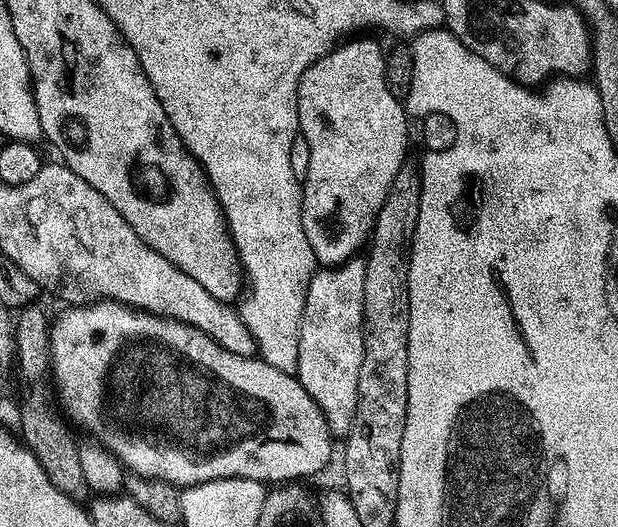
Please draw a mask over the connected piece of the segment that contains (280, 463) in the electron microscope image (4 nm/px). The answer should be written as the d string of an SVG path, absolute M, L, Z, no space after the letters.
M108 298L97 299L78 306L71 306L59 317L54 317L51 327L51 364L50 375L53 377L53 388L57 400L63 403L62 411L72 416L83 428L88 428L103 448L114 456L124 469L134 475L145 476L152 480L163 480L180 489L193 488L196 484L205 484L225 478L249 478L264 482L298 482L302 476L315 476L331 460L331 443L333 437L317 402L309 398L305 386L301 386L298 375L277 370L277 366L269 366L258 355L242 356L233 354L233 350L225 350L209 334L183 324L180 320L172 320L169 316L157 316L153 312L144 312L141 308L132 308Z

